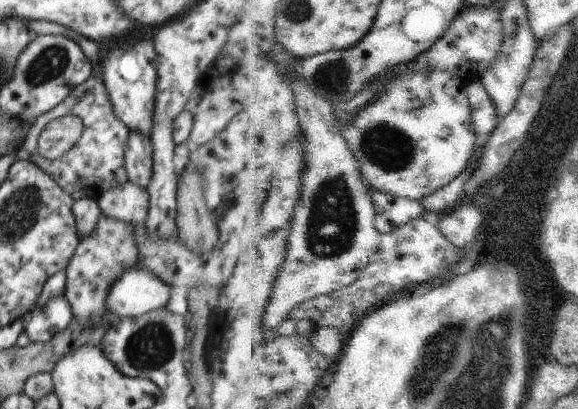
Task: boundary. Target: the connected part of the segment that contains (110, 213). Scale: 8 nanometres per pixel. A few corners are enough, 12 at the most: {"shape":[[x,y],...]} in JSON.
{"shape":[[126,180],[97,198],[108,218],[145,221],[147,189]]}

